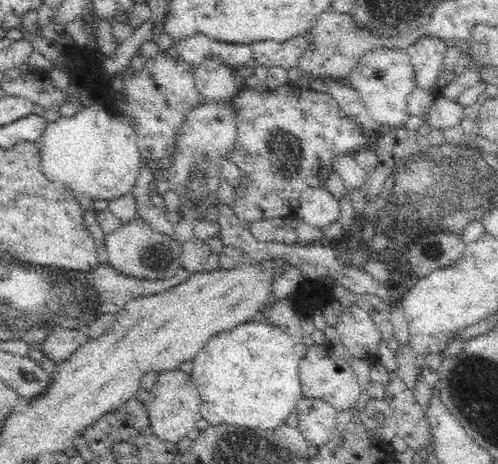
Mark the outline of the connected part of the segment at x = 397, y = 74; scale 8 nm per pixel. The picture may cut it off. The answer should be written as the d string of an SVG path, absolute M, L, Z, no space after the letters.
M375 48L362 54L349 71L348 78L371 118L382 128L402 126L410 116L406 103L416 88L416 74L405 49Z

